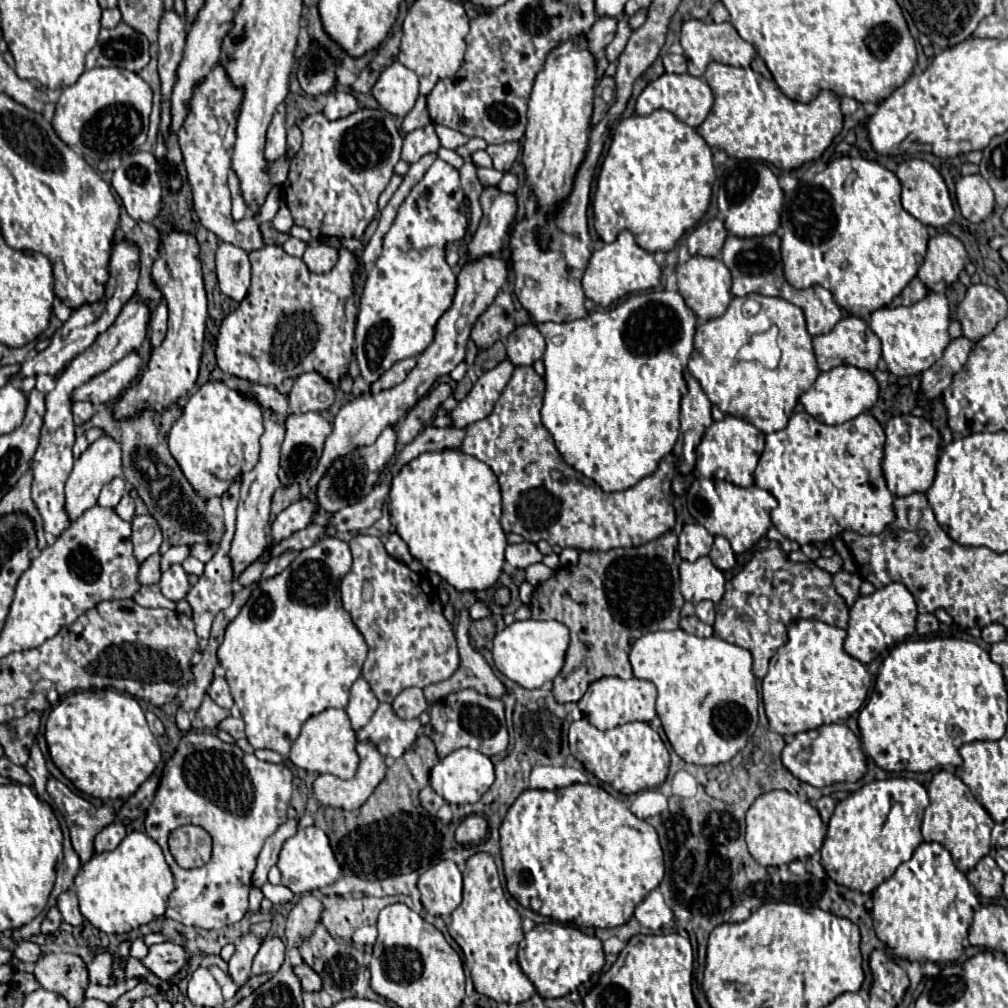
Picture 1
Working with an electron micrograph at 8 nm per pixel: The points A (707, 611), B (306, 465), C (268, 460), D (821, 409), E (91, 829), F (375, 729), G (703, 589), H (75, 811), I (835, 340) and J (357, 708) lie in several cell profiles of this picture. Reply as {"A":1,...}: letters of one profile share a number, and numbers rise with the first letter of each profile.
{"A":1,"B":2,"C":3,"D":4,"E":5,"F":6,"G":7,"H":5,"I":8,"J":9}

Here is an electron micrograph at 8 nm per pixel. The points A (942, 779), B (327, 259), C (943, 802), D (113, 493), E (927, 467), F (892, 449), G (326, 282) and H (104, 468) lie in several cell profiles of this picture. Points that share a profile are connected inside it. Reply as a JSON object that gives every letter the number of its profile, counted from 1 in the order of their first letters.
{"A":1,"B":2,"C":1,"D":3,"E":4,"F":4,"G":5,"H":6}

